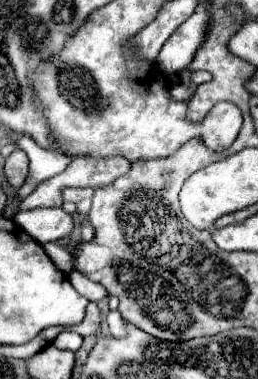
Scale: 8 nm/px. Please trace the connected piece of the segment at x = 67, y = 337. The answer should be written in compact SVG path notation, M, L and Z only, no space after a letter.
M64 330L64 332L60 332L56 336L56 340L52 344L56 348L60 348L60 350L72 350L72 352L76 352L82 346L82 336L76 334L76 332L72 332L72 330Z

